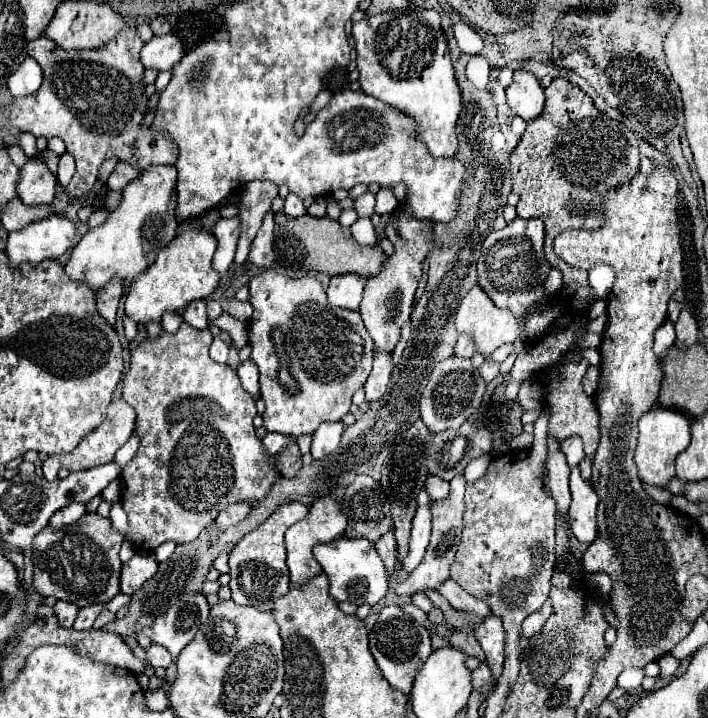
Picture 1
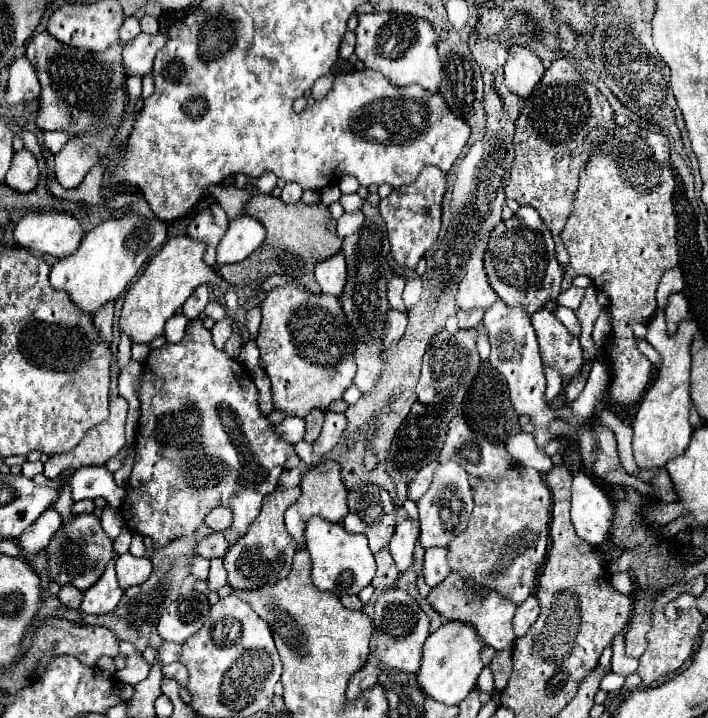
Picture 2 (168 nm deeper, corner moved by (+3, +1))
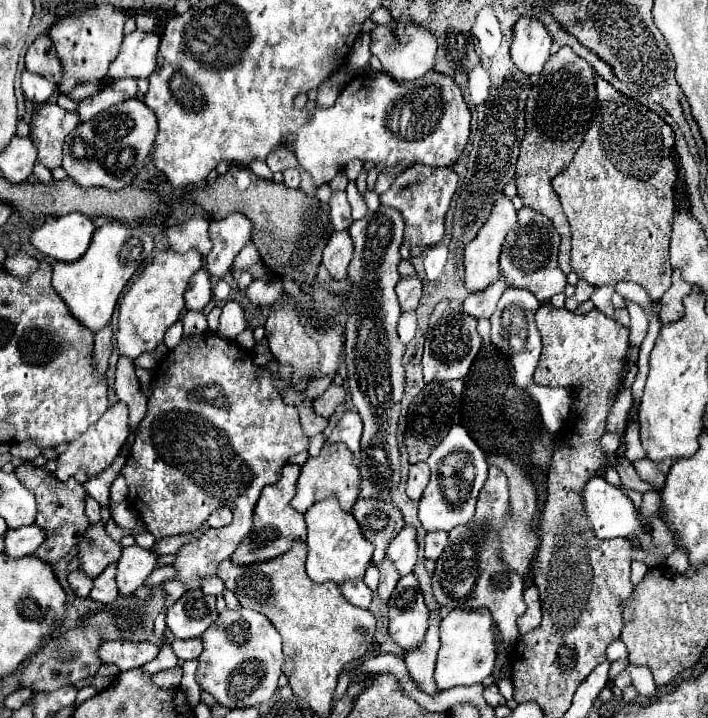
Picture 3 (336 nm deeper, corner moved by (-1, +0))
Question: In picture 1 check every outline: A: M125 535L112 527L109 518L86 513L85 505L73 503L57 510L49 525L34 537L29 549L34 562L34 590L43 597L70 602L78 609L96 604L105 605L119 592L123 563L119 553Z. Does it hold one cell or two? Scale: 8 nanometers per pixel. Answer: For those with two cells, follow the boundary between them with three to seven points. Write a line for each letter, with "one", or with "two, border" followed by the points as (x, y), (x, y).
A: two, border (85, 513), (77, 521), (58, 529), (49, 525)

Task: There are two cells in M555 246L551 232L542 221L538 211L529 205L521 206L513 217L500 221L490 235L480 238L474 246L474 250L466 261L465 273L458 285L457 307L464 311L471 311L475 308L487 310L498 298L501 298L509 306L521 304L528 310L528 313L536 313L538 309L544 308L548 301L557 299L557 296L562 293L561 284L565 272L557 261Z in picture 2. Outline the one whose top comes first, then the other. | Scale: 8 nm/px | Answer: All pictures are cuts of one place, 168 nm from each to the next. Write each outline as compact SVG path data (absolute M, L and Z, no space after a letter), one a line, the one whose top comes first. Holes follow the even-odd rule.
M523 205L513 217L502 220L495 226L488 239L484 265L489 284L498 298L509 306L523 305L528 313L536 313L548 301L557 299L564 280L564 270L556 258L555 242L549 228L538 211Z
M489 235L480 238L466 261L465 273L459 282L456 295L457 307L464 311L475 308L487 310L498 299L497 293L489 284L484 265L484 254L488 248L489 238Z

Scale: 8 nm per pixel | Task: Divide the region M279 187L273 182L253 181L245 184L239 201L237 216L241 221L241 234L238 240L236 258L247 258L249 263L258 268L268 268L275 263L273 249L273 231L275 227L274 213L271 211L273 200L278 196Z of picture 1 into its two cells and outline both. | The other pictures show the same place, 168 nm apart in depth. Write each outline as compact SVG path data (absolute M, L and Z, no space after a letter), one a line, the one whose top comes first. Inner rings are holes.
M253 181L245 184L237 214L241 221L241 234L236 258L248 258L250 245L256 238L265 214L271 211L272 202L278 193L279 187L273 182Z
M269 211L263 218L262 225L258 229L258 233L248 255L248 262L254 264L258 268L268 268L275 263L275 251L273 249L273 231L275 227L274 213Z

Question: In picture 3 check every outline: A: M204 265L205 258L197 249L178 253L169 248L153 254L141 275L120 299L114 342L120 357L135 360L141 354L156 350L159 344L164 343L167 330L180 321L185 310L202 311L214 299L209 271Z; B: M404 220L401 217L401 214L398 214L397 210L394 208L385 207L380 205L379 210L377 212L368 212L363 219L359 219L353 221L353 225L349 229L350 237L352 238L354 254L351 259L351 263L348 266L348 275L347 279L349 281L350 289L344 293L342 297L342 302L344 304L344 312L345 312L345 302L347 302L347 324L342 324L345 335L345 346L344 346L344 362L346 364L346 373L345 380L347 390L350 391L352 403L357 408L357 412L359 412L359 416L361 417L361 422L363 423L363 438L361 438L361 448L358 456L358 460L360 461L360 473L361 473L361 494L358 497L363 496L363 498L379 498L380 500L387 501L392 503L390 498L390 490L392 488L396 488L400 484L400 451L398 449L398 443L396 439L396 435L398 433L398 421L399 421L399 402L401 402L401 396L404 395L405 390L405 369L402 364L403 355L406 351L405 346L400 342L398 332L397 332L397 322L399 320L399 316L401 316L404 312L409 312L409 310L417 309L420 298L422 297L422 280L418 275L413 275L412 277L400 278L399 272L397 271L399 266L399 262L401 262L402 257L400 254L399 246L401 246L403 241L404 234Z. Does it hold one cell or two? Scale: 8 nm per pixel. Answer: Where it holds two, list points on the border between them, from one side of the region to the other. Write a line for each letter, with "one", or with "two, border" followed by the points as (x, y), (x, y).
A: two, border (203, 267), (188, 281), (183, 293), (185, 309)
B: two, border (400, 278), (394, 287), (394, 291), (402, 312)

